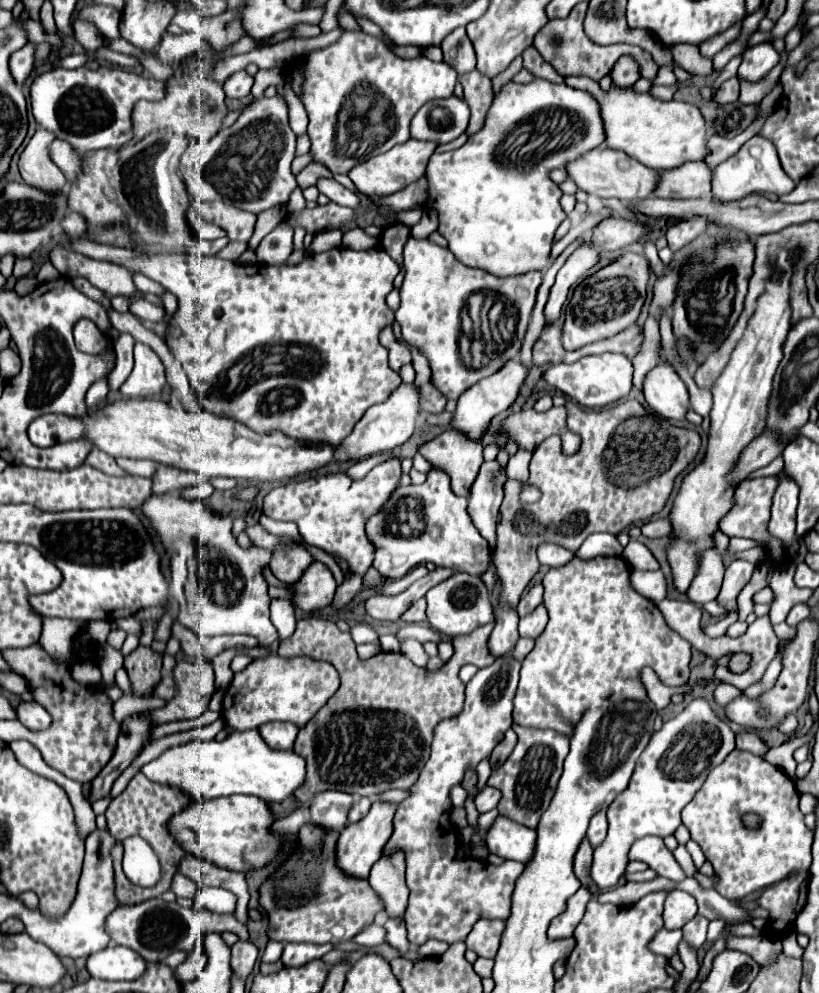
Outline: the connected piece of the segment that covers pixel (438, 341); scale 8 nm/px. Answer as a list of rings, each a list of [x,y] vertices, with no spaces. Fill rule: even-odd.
[[[412,236],[404,246],[404,268],[406,268],[406,274],[404,274],[404,282],[400,288],[402,302],[400,302],[400,308],[396,310],[396,320],[402,326],[404,340],[418,346],[426,354],[430,368],[432,368],[430,382],[442,394],[446,394],[448,400],[458,400],[460,394],[466,392],[472,384],[476,384],[480,378],[486,378],[486,376],[498,372],[506,360],[510,360],[518,354],[524,334],[526,334],[526,328],[528,328],[528,322],[530,322],[530,316],[532,316],[534,302],[536,302],[536,290],[542,282],[542,274],[538,270],[528,272],[524,276],[498,278],[490,272],[460,264],[460,260],[456,260],[456,256],[452,256],[450,250],[446,250],[438,244],[432,244],[428,240],[414,240]],[[480,288],[490,288],[494,292],[504,294],[508,310],[504,312],[504,318],[500,322],[502,338],[500,336],[494,338],[494,334],[490,334],[492,336],[490,338],[490,360],[492,362],[488,366],[472,370],[462,364],[456,338],[460,338],[460,334],[462,334],[460,312],[466,306],[468,296],[472,292],[480,292]],[[518,332],[520,332],[520,340],[514,340],[514,336],[518,336]]]

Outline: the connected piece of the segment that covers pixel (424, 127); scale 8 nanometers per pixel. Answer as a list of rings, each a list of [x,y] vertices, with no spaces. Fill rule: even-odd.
[[[462,98],[430,100],[412,118],[410,134],[416,140],[436,140],[440,144],[458,138],[470,120],[470,108]]]

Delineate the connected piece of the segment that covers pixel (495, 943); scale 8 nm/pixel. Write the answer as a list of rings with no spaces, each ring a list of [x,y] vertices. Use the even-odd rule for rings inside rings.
[[[480,920],[472,932],[466,936],[466,946],[472,948],[478,956],[494,958],[500,948],[500,936],[504,932],[502,920]]]

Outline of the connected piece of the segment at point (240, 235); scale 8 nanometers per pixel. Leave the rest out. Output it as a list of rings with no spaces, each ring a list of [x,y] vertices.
[[[204,202],[204,204],[200,204],[200,216],[202,216],[202,220],[224,228],[230,240],[248,242],[254,234],[256,214],[244,212],[240,208],[232,208],[230,204]]]

